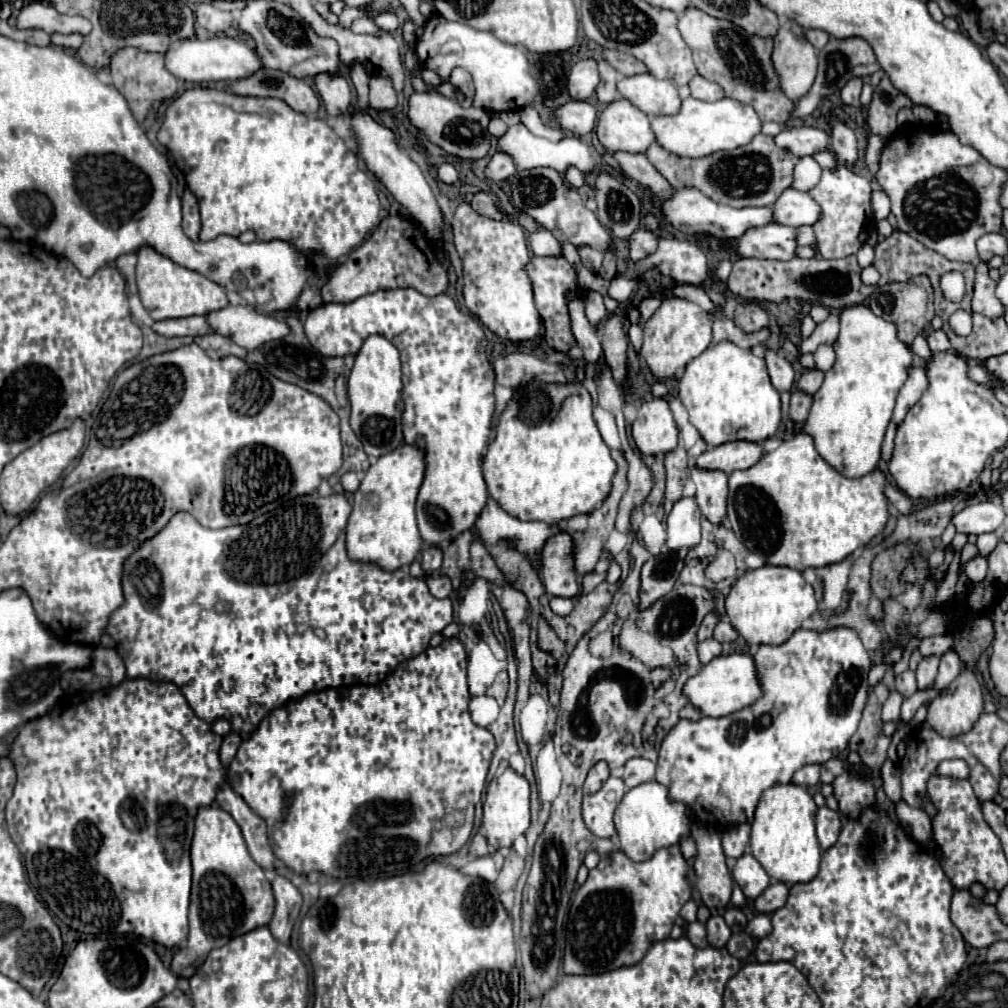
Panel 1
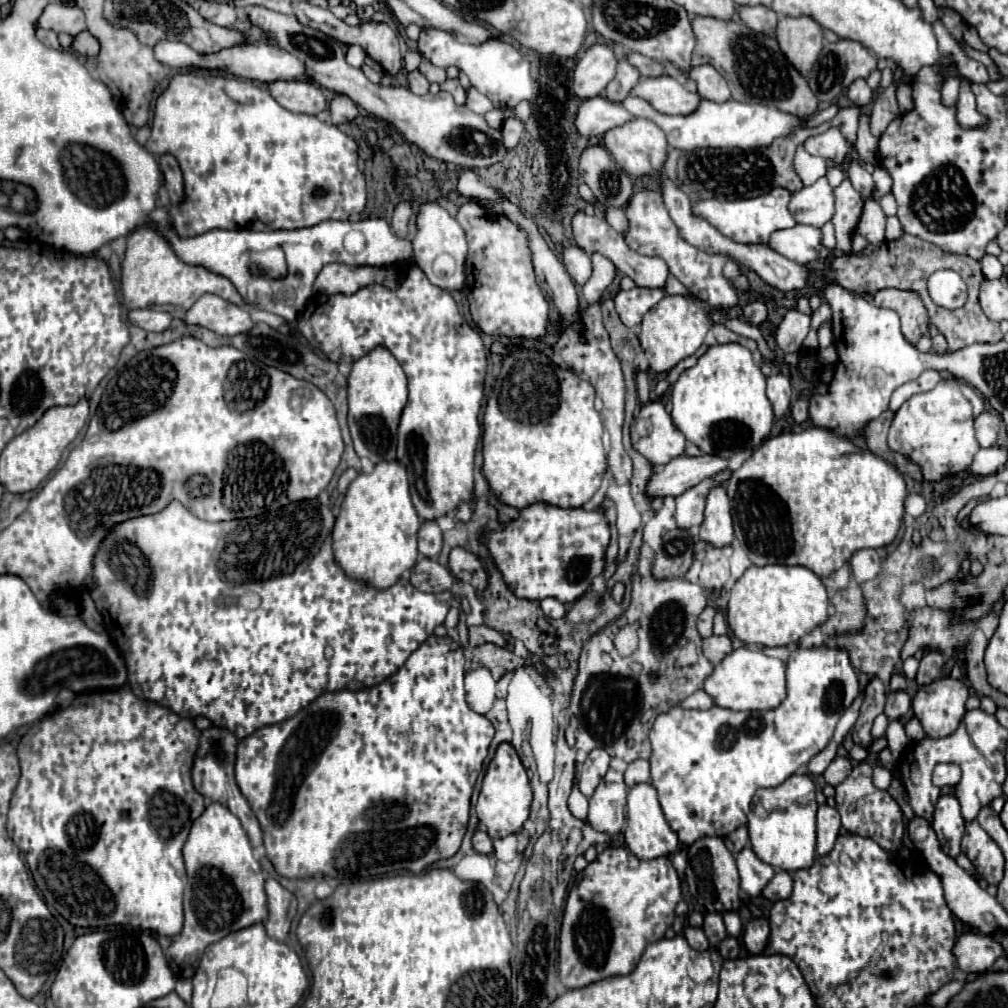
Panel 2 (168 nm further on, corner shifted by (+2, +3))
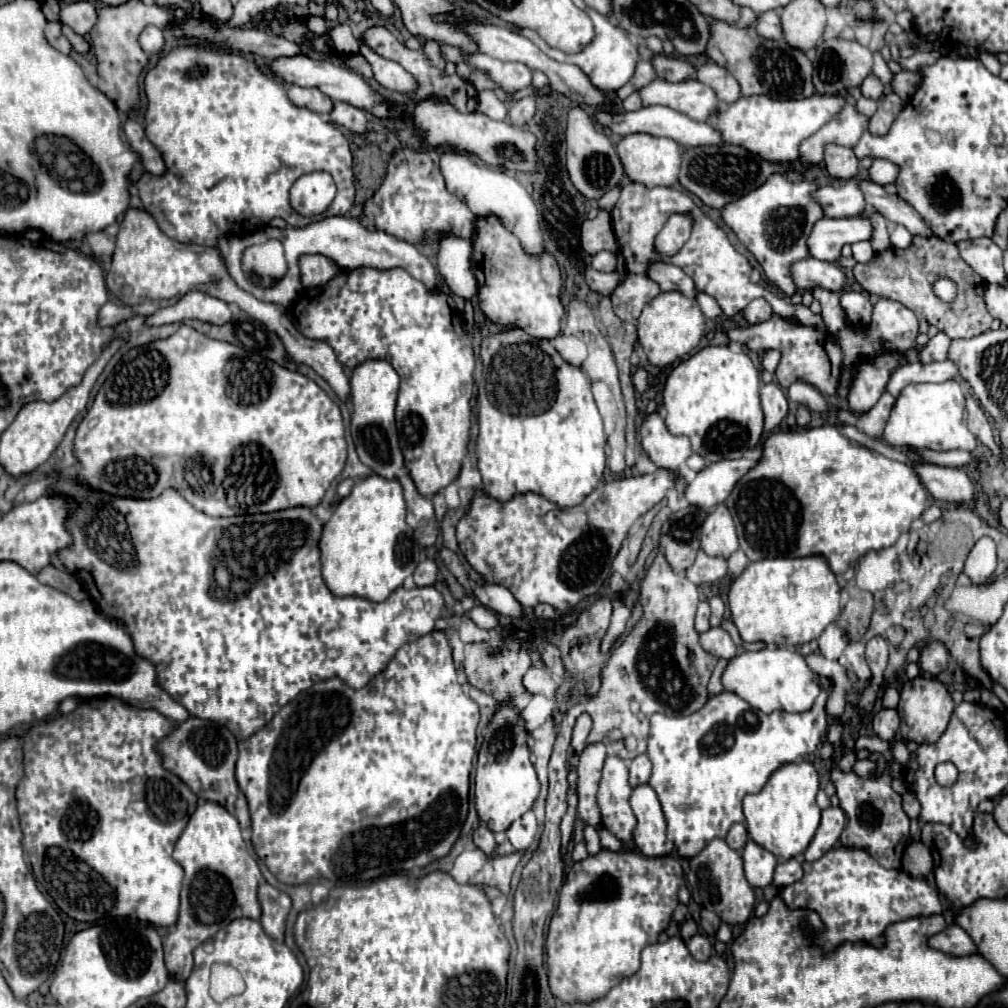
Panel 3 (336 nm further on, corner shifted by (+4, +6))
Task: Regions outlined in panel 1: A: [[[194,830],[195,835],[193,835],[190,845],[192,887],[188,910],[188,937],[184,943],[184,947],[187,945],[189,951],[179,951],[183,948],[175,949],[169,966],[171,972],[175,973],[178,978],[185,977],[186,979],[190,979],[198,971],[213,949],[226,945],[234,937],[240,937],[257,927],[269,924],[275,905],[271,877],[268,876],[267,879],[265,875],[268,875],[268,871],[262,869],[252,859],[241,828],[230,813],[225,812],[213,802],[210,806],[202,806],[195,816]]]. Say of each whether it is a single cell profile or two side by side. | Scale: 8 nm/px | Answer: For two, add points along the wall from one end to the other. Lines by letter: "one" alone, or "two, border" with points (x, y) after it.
A: one

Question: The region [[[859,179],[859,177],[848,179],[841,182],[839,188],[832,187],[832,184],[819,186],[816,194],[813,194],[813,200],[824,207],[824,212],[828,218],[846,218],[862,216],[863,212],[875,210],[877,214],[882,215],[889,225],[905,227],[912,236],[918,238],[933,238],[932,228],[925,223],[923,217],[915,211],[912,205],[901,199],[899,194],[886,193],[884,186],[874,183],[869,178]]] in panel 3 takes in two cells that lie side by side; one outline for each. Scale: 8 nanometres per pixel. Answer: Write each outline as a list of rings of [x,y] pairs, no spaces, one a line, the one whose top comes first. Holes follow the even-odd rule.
[[[859,177],[842,181],[839,188],[819,186],[813,200],[824,207],[828,218],[857,217],[869,211]]]
[[[869,178],[860,179],[860,188],[864,190],[864,197],[869,210],[875,210],[882,215],[889,225],[905,227],[912,236],[918,238],[933,238],[932,228],[925,223],[923,217],[915,211],[912,205],[901,199],[899,194],[886,193],[884,186],[874,183]]]

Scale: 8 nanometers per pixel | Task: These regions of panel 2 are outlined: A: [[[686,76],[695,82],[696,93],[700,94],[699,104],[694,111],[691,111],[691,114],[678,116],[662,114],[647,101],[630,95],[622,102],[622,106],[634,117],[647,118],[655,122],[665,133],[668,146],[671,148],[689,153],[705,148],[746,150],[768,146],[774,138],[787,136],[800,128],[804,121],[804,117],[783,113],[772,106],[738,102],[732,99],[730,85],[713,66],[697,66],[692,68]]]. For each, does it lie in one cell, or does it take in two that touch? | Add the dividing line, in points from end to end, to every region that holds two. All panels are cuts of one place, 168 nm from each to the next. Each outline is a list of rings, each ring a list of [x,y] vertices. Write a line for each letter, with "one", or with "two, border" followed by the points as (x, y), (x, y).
A: two, border (700, 97), (720, 102), (731, 99)

